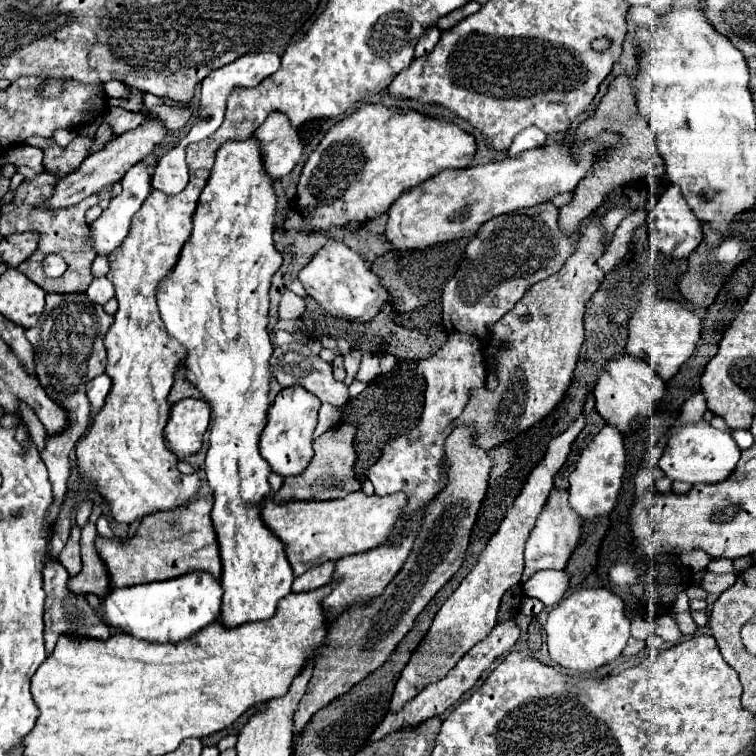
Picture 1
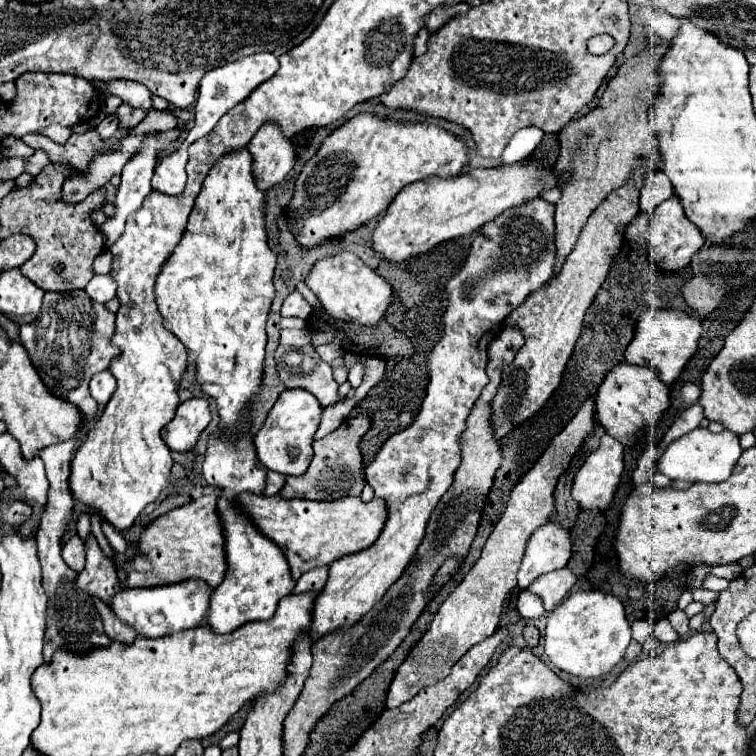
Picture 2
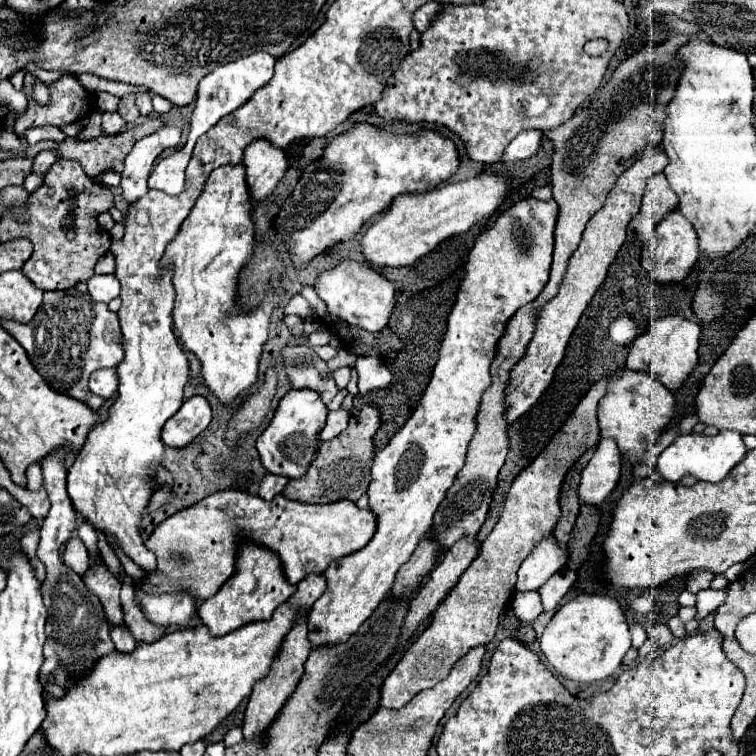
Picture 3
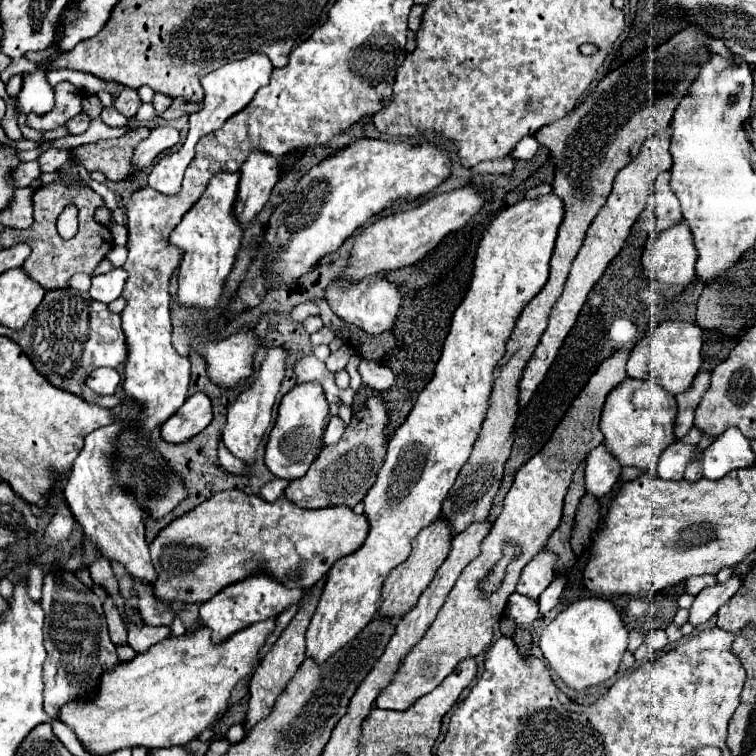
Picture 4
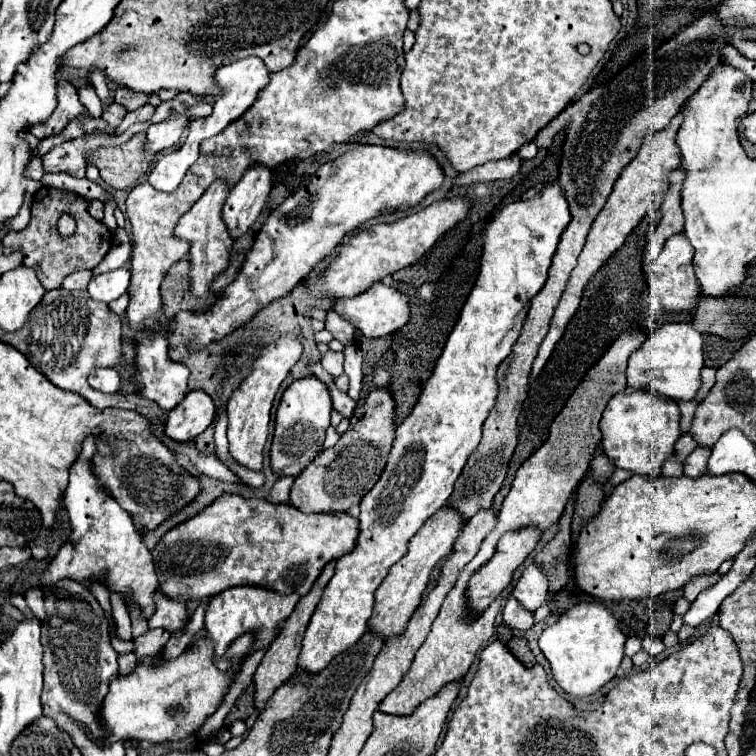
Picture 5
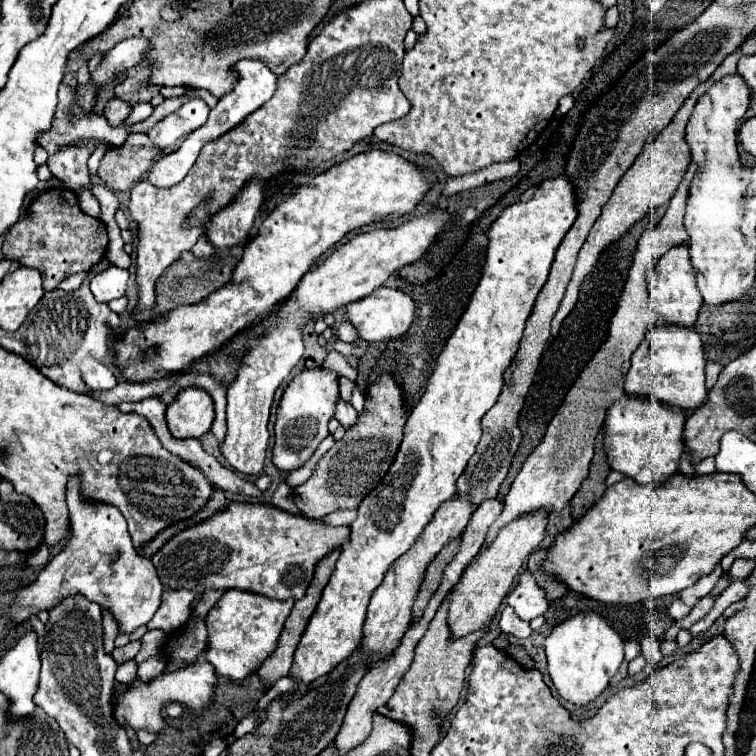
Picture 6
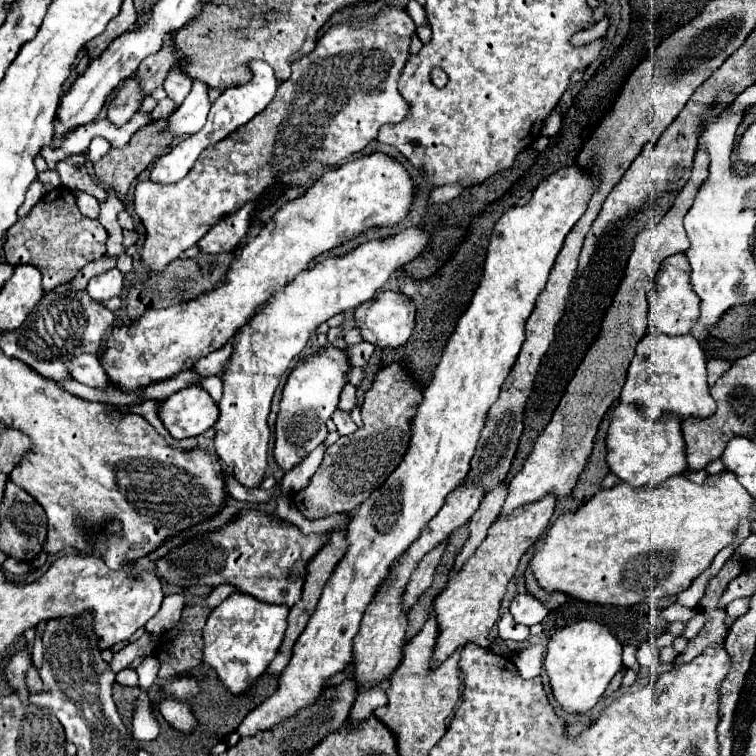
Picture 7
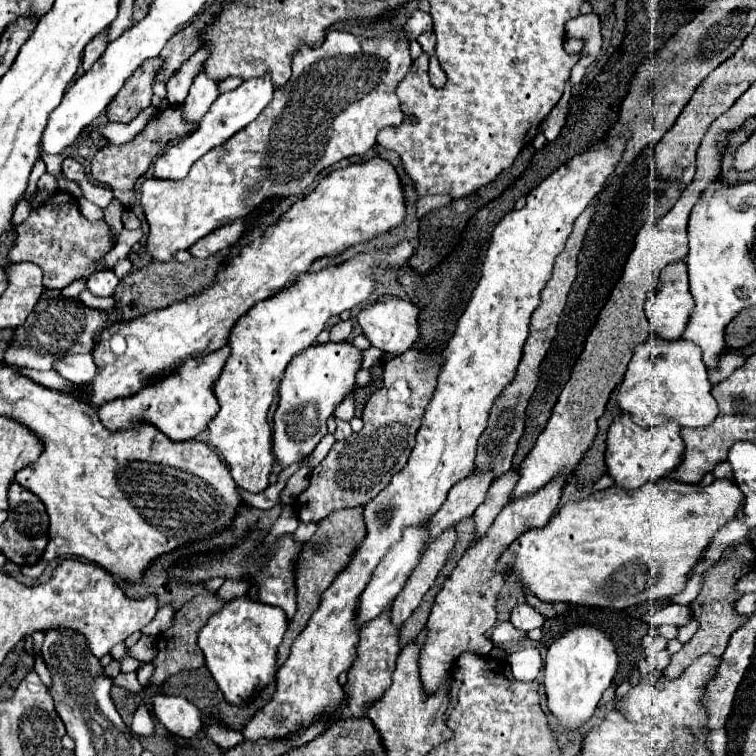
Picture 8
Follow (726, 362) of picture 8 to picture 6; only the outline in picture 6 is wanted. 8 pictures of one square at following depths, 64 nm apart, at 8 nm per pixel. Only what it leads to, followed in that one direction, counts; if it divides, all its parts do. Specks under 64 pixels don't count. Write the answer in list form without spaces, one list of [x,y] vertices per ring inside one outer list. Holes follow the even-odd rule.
[[[708,362],[706,364],[706,386],[714,386],[716,384],[716,378],[718,378],[718,374],[722,372],[722,364],[718,364],[718,362]]]

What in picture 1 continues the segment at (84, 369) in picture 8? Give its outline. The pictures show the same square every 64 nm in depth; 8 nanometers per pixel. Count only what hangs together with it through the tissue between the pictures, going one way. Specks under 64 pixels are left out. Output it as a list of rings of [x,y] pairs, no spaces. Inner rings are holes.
[[[108,374],[96,376],[92,382],[88,382],[86,394],[88,394],[90,402],[92,402],[92,412],[98,412],[104,406],[104,400],[106,400],[110,388],[112,388],[112,380],[110,380]]]

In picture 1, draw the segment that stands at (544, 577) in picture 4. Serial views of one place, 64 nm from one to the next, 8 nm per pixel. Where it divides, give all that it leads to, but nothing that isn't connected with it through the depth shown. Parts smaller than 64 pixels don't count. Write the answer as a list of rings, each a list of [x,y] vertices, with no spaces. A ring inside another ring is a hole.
[[[552,490],[548,506],[540,514],[528,542],[526,542],[526,552],[524,552],[524,572],[522,572],[522,584],[532,578],[540,570],[562,570],[568,564],[570,554],[574,552],[578,538],[580,538],[580,516],[576,512],[570,512],[568,504],[568,492],[566,490]]]

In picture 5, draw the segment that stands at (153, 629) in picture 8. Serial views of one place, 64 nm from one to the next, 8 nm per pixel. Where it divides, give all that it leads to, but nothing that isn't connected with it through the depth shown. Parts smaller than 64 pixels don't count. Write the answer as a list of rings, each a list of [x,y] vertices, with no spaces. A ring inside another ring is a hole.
[[[155,593],[154,600],[156,600],[156,612],[148,620],[150,628],[164,628],[170,634],[174,634],[186,626],[190,618],[186,604],[180,604],[180,600],[168,600],[162,593]]]

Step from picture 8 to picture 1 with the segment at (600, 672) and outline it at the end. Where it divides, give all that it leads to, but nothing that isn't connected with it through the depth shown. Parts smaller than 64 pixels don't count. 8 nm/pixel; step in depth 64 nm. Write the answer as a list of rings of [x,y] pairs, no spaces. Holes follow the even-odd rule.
[[[582,588],[568,594],[558,606],[550,610],[544,630],[548,630],[548,636],[546,636],[548,654],[556,664],[574,672],[594,672],[600,666],[614,662],[622,654],[630,638],[630,620],[624,614],[624,602],[620,596],[616,596],[606,588]]]

